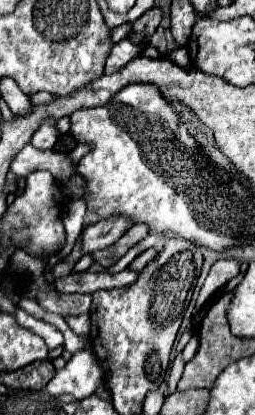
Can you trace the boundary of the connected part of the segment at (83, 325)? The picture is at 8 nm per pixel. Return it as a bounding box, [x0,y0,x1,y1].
[64,314,90,334]

